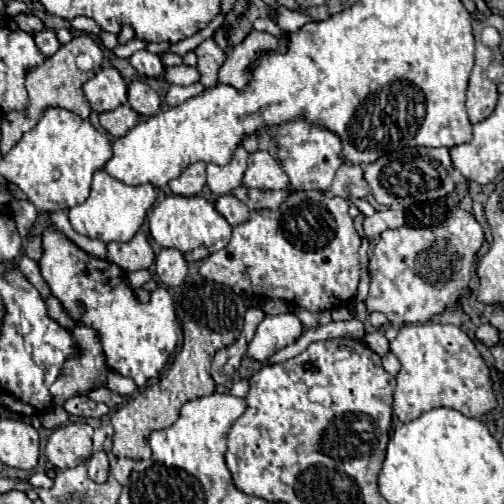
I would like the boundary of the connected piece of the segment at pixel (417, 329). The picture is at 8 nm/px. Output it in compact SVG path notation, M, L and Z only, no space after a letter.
M414 323L404 325L398 337L390 343L390 351L400 359L400 373L396 375L394 415L402 421L414 421L422 413L436 407L450 407L466 417L480 417L496 407L492 393L490 369L482 361L472 339L450 323Z

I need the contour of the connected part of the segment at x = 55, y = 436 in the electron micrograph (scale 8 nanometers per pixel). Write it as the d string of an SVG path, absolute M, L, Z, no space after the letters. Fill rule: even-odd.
M80 421L62 425L50 435L44 453L62 471L76 467L92 455L92 433L92 427Z

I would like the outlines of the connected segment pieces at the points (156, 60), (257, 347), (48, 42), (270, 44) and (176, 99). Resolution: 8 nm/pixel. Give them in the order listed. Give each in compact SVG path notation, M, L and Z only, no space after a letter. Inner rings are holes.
M146 49L134 53L130 57L130 63L140 75L146 75L146 77L160 77L162 71L164 71L164 65L162 65L160 57L150 53L150 51L146 51Z
M292 311L282 315L266 315L248 345L248 357L256 361L266 361L276 351L292 345L302 335L302 331L302 323Z
M48 29L36 33L34 35L34 43L40 49L40 53L46 55L46 57L52 57L60 49L60 43L56 39L56 33L54 31L48 31Z
M250 31L250 35L240 45L230 49L226 63L218 71L220 83L242 89L248 83L248 75L250 75L248 69L260 51L282 51L284 53L286 47L280 45L278 39L272 37L270 33Z
M194 83L194 85L188 85L188 87L176 87L176 85L172 85L172 87L168 89L166 103L168 103L168 107L176 107L176 105L184 103L186 99L200 95L202 91L204 91L204 87L202 87L200 83Z

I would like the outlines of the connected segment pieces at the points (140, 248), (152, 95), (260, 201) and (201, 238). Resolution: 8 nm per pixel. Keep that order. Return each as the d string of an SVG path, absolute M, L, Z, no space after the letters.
M138 231L132 241L108 243L108 261L116 263L126 273L132 273L138 269L148 269L154 263L154 251L148 243L148 237Z
M136 79L128 83L128 105L140 115L154 115L160 107L160 97L150 85Z
M240 185L238 189L232 191L240 201L244 201L250 209L278 209L280 203L290 195L288 189L280 191L260 191L260 189L250 189Z
M170 195L162 203L158 203L148 215L150 235L162 247L172 247L184 253L186 261L202 261L204 257L216 253L216 249L224 249L230 237L230 223L216 211L216 207L204 197L180 197Z

